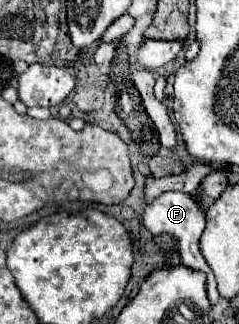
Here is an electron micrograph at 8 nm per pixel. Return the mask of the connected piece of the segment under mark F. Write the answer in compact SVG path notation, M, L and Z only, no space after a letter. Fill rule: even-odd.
M169 191L169 193L163 193L161 197L157 197L155 201L151 201L143 213L143 225L153 233L153 235L171 235L177 243L177 249L179 249L179 255L181 255L181 263L185 267L191 267L191 269L197 269L197 271L203 271L207 273L207 293L209 293L209 301L215 303L219 299L219 293L217 293L217 283L215 283L215 277L211 273L211 269L207 269L207 263L199 251L199 237L203 233L203 227L205 227L205 213L199 205L199 201L193 197L193 195L187 195L187 193L177 193L177 191Z

